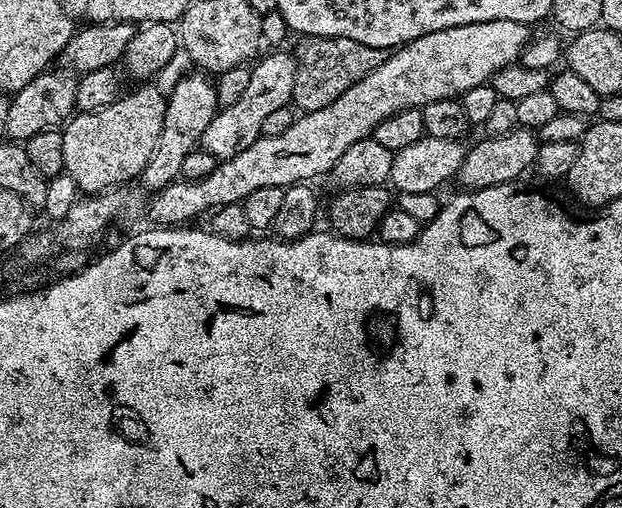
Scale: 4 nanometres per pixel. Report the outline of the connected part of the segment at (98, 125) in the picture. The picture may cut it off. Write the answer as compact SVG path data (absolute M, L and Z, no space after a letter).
M153 83L134 86L130 93L119 95L108 106L91 112L78 112L65 121L63 136L63 166L65 172L76 178L79 193L97 194L117 189L117 184L137 181L152 150L156 150L156 138L160 138L167 93Z

